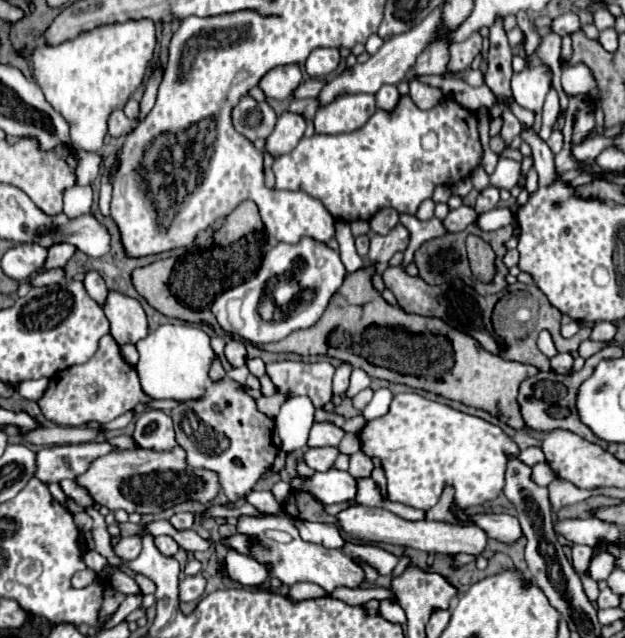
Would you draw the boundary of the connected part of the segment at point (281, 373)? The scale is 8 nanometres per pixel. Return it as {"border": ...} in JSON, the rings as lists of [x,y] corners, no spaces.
{"border":[[[271,362],[271,364],[267,364],[267,374],[273,380],[277,392],[289,394],[289,396],[305,394],[311,398],[315,408],[323,408],[325,404],[331,402],[333,372],[335,372],[335,368],[329,362]]]}

